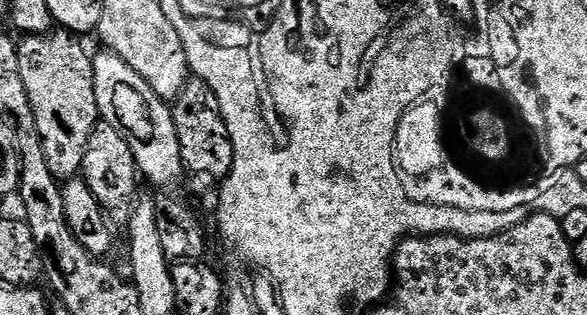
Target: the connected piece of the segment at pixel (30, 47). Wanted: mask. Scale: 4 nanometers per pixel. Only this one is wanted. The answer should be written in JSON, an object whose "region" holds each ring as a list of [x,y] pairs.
{"region":[[[52,31],[46,35],[27,35],[22,40],[18,42],[21,83],[25,83],[25,95],[29,95],[33,119],[45,151],[45,163],[49,163],[49,171],[59,182],[66,183],[80,176],[89,147],[89,135],[93,135],[93,127],[101,120],[97,91],[93,87],[95,62],[74,33]]]}

